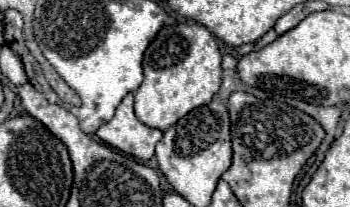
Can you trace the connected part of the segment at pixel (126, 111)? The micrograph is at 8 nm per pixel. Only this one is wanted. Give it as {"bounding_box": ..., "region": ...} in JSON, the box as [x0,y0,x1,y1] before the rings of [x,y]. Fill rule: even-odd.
{"bounding_box":[96,93,162,161],"region":[[[128,93],[118,105],[114,117],[96,131],[106,145],[124,151],[136,159],[148,161],[154,155],[156,143],[162,139],[160,129],[142,125],[134,115],[134,93]]]}

